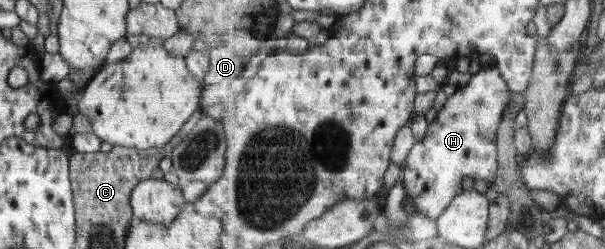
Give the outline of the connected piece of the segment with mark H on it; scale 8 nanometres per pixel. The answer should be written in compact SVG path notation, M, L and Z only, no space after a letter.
M499 66L489 70L481 69L464 89L457 88L457 92L449 98L446 106L438 113L436 123L430 127L428 136L418 141L404 166L405 178L403 181L425 216L438 221L455 198L463 194L466 176L483 179L491 188L494 188L501 165L498 130L502 126L504 112L511 106L513 95L514 90L510 87Z

